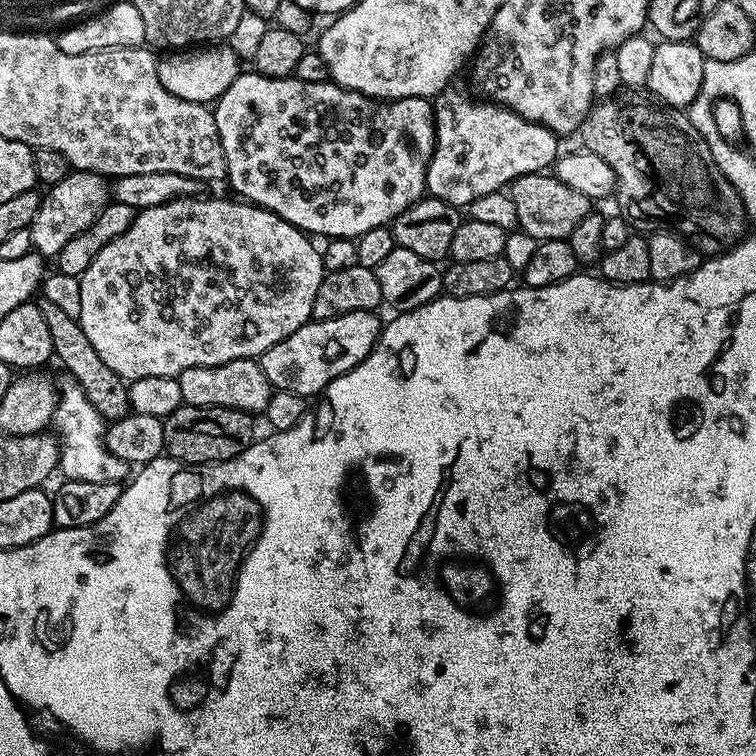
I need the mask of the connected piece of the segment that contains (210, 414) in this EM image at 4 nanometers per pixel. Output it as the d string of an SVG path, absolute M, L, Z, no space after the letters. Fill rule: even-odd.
M184 404L174 414L165 416L164 450L174 460L189 464L221 464L242 454L257 439L253 417L233 408L195 408Z

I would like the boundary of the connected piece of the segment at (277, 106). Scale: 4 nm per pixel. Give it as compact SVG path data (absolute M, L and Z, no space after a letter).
M244 70L214 101L214 115L226 158L226 180L237 192L233 193L278 214L309 237L361 236L366 230L391 225L398 214L425 195L426 170L436 149L436 117L425 97L377 102L331 82L270 78Z

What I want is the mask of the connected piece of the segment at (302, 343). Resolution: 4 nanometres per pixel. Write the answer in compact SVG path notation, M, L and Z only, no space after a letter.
M351 312L329 320L312 320L302 325L290 338L270 346L259 356L259 362L273 389L293 392L305 398L321 395L334 378L354 370L366 354L376 345L382 320L376 312Z

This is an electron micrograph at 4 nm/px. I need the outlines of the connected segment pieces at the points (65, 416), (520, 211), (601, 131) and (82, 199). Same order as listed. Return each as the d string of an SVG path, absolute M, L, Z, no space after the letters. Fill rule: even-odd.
M74 382L61 383L58 391L60 401L52 419L55 435L60 446L59 471L69 480L82 482L110 482L120 484L127 481L130 476L130 465L122 462L114 453L108 450L104 442L106 421L98 414L98 410L87 407L88 399L83 390Z
M535 172L513 180L510 195L517 211L519 231L532 235L536 240L567 240L568 235L593 211L591 199L564 185L554 174Z
M624 90L615 98L601 99L584 119L578 136L584 139L583 147L587 151L602 158L614 170L615 195L620 196L620 204L629 217L645 216L648 220L661 220L665 229L679 232L705 257L728 252L749 231L750 221L744 199L714 162L710 146L692 124L687 111L663 104L647 90Z
M69 171L62 182L51 185L43 193L38 214L34 214L32 225L29 226L28 233L32 239L32 246L45 258L54 258L74 238L74 234L82 234L98 214L110 203L110 184L105 177L96 172Z

